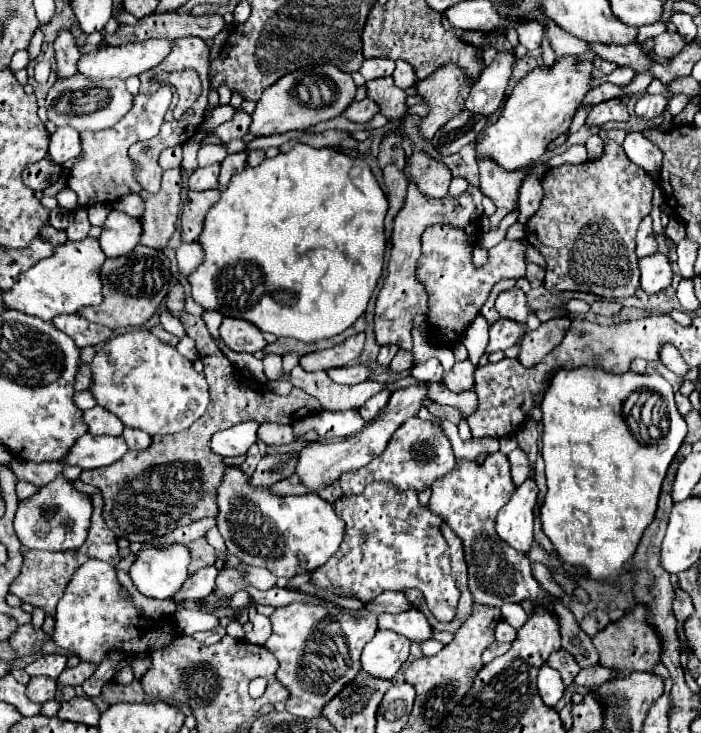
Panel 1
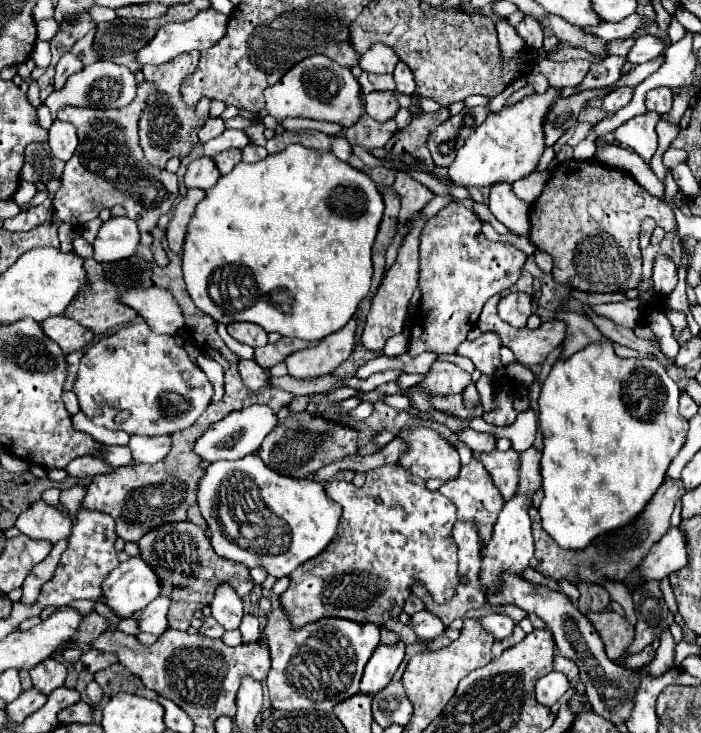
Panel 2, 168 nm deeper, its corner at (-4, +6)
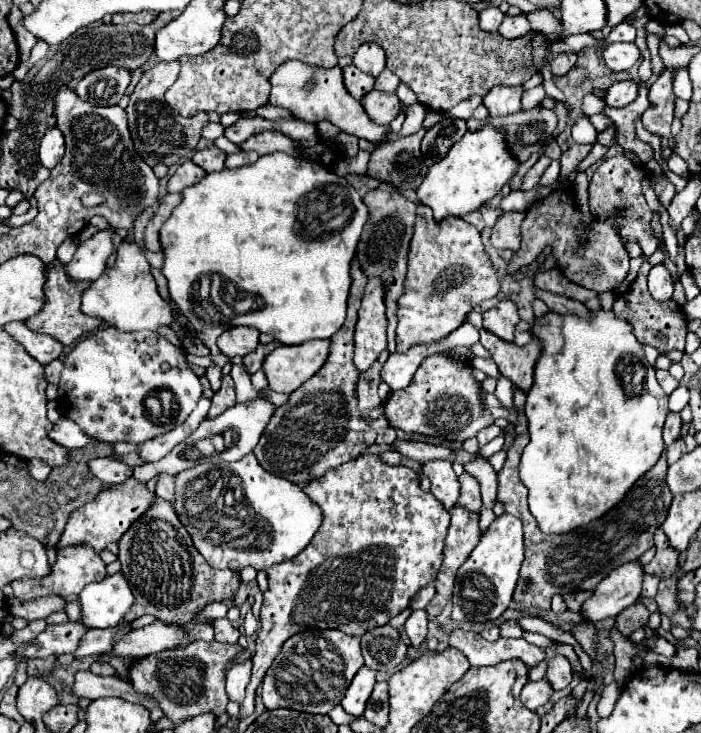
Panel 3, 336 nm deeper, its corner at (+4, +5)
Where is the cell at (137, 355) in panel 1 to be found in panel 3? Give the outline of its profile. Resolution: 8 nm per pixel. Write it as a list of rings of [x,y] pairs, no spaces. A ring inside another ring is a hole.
[[[101,327],[89,337],[81,339],[73,351],[65,355],[65,367],[59,379],[61,413],[73,419],[89,437],[109,443],[141,443],[175,429],[175,425],[181,425],[197,407],[199,397],[201,383],[199,377],[189,369],[185,353],[155,331],[125,333],[115,327]]]

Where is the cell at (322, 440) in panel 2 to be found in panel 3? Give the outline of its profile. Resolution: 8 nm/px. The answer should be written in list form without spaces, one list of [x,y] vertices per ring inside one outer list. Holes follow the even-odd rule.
[[[351,263],[353,269],[353,287],[349,295],[349,309],[343,329],[335,333],[331,339],[331,353],[325,365],[305,381],[295,393],[289,395],[289,403],[277,407],[269,425],[265,427],[253,455],[259,465],[283,479],[289,479],[297,485],[305,485],[311,479],[325,475],[329,469],[335,469],[357,455],[361,455],[369,445],[375,443],[377,433],[367,425],[357,409],[355,399],[355,381],[357,369],[353,363],[353,335],[357,323],[357,311],[361,307],[361,299],[365,293],[365,285],[369,277],[361,269],[359,263]]]

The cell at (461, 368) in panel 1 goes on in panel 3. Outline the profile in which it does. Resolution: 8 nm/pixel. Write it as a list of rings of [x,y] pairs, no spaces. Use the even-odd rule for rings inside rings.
[[[433,355],[419,365],[409,387],[391,393],[385,401],[385,417],[389,425],[403,431],[443,437],[447,441],[465,441],[493,423],[491,413],[481,411],[481,395],[481,387],[473,379],[469,365]]]

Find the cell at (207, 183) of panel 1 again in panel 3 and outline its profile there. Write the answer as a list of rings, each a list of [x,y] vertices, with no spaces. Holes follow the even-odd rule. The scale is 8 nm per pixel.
[[[185,161],[183,165],[179,165],[179,169],[169,179],[169,191],[183,193],[187,189],[187,185],[195,185],[197,181],[203,179],[203,175],[207,175],[207,173],[203,169],[199,169],[199,165],[195,165],[193,161]]]

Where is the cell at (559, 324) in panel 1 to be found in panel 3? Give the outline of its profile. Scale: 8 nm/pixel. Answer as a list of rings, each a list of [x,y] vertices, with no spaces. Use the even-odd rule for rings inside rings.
[[[481,329],[481,345],[489,349],[493,355],[493,361],[497,363],[499,371],[513,381],[513,385],[521,387],[523,391],[529,391],[533,385],[533,369],[541,355],[541,341],[533,339],[525,347],[517,347],[515,343],[503,341],[501,337],[489,333],[487,329]]]

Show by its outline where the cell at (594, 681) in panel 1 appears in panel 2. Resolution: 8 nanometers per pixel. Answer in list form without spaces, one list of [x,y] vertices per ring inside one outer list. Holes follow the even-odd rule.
[[[647,646],[643,651],[629,655],[627,658],[620,658],[617,662],[621,662],[626,668],[635,669],[648,665],[655,656],[652,646]]]

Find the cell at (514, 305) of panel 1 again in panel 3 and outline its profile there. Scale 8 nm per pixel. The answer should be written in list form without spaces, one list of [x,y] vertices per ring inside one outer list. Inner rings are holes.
[[[501,299],[495,307],[483,311],[483,327],[505,341],[513,341],[519,323],[517,305],[511,299]]]

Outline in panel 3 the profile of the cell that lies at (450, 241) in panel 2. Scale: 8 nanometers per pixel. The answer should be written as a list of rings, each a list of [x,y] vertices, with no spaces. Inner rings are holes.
[[[417,205],[407,285],[397,311],[397,351],[405,353],[417,343],[427,345],[445,339],[463,325],[473,307],[485,299],[497,297],[499,291],[499,275],[485,253],[481,233],[461,217],[445,217],[437,221],[427,205]]]

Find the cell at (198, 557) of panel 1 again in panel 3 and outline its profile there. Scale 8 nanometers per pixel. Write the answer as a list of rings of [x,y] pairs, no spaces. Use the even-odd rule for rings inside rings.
[[[155,499],[155,505],[119,539],[119,561],[123,565],[121,571],[135,589],[135,605],[125,621],[153,615],[161,621],[183,625],[205,605],[235,599],[241,585],[237,571],[219,571],[203,561],[203,555],[195,549],[191,535],[183,529],[173,505],[163,499]]]

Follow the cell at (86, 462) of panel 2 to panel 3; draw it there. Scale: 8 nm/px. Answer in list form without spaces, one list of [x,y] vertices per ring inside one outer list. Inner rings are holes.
[[[93,459],[89,461],[89,471],[103,483],[107,485],[113,485],[113,483],[123,483],[127,477],[131,477],[131,467],[119,463],[119,461],[113,461],[113,459]]]

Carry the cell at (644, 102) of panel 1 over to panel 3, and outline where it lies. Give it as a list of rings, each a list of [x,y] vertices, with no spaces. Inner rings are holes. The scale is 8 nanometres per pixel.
[[[665,69],[649,87],[649,107],[641,117],[643,127],[665,139],[671,139],[673,101],[675,95],[671,91],[671,69]]]

